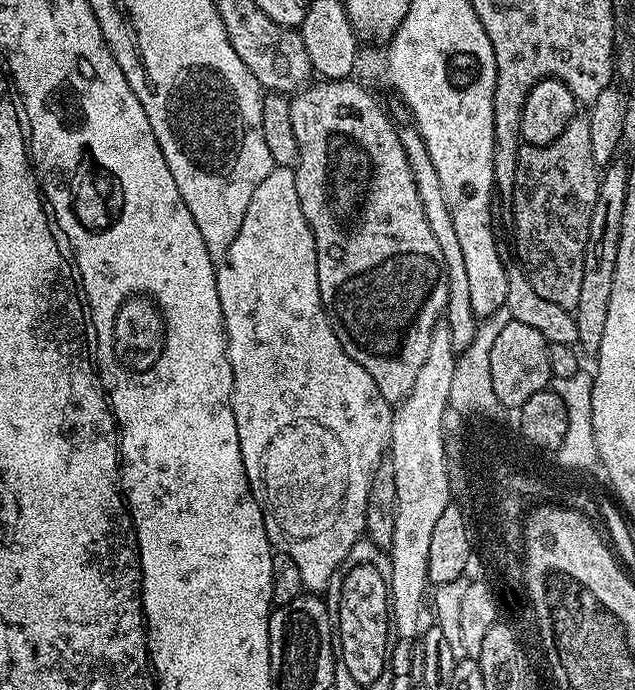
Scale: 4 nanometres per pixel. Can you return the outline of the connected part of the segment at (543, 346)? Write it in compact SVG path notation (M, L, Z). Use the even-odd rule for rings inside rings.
M512 320L508 326L503 327L494 346L490 351L491 381L494 384L494 394L498 402L513 410L518 410L533 394L545 391L549 387L549 381L553 377L550 370L550 354L548 353L549 342L534 330L534 326L526 326L526 322Z

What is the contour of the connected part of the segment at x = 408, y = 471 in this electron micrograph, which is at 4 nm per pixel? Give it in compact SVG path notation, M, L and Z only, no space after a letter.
M438 326L431 338L427 361L415 376L411 394L393 411L388 454L394 462L398 513L395 515L394 539L388 553L391 558L392 619L396 638L416 640L421 637L425 623L422 612L428 596L426 590L430 588L427 563L431 532L439 515L452 502L445 448L441 441L441 423L445 420L457 357L447 327Z

